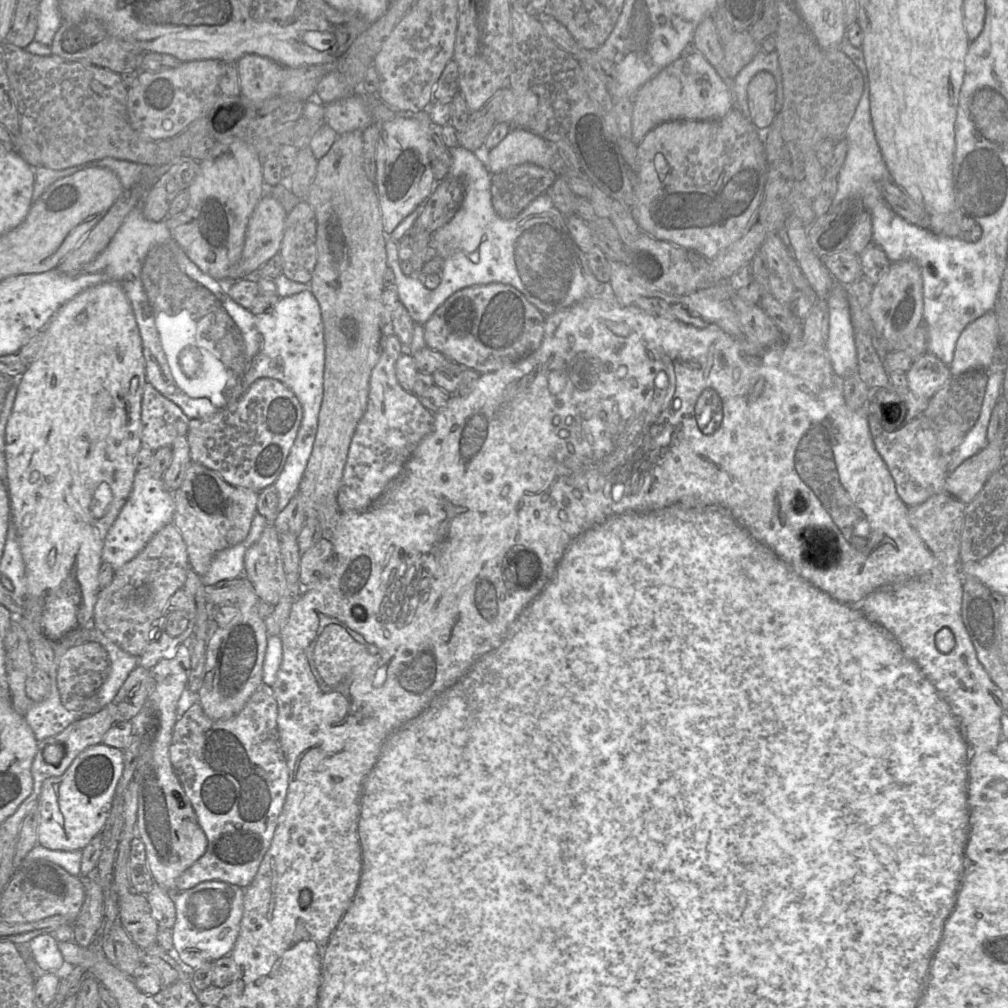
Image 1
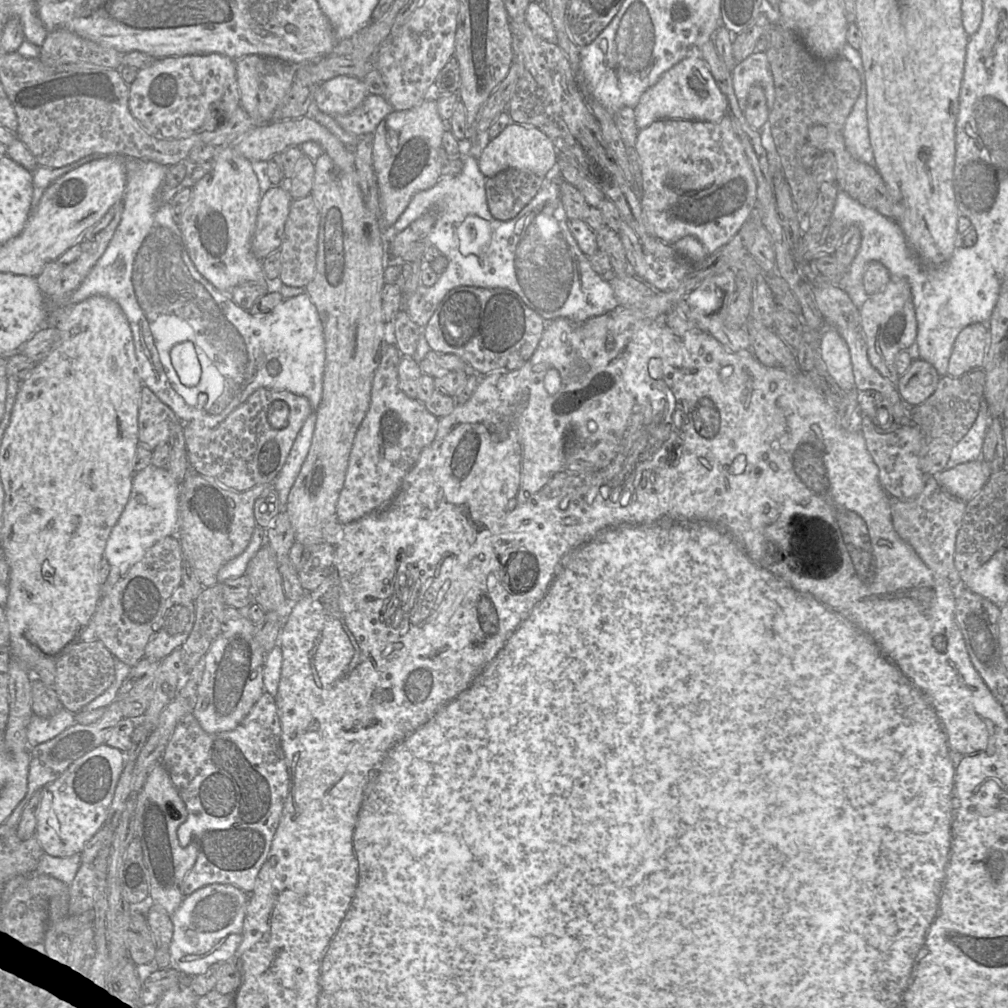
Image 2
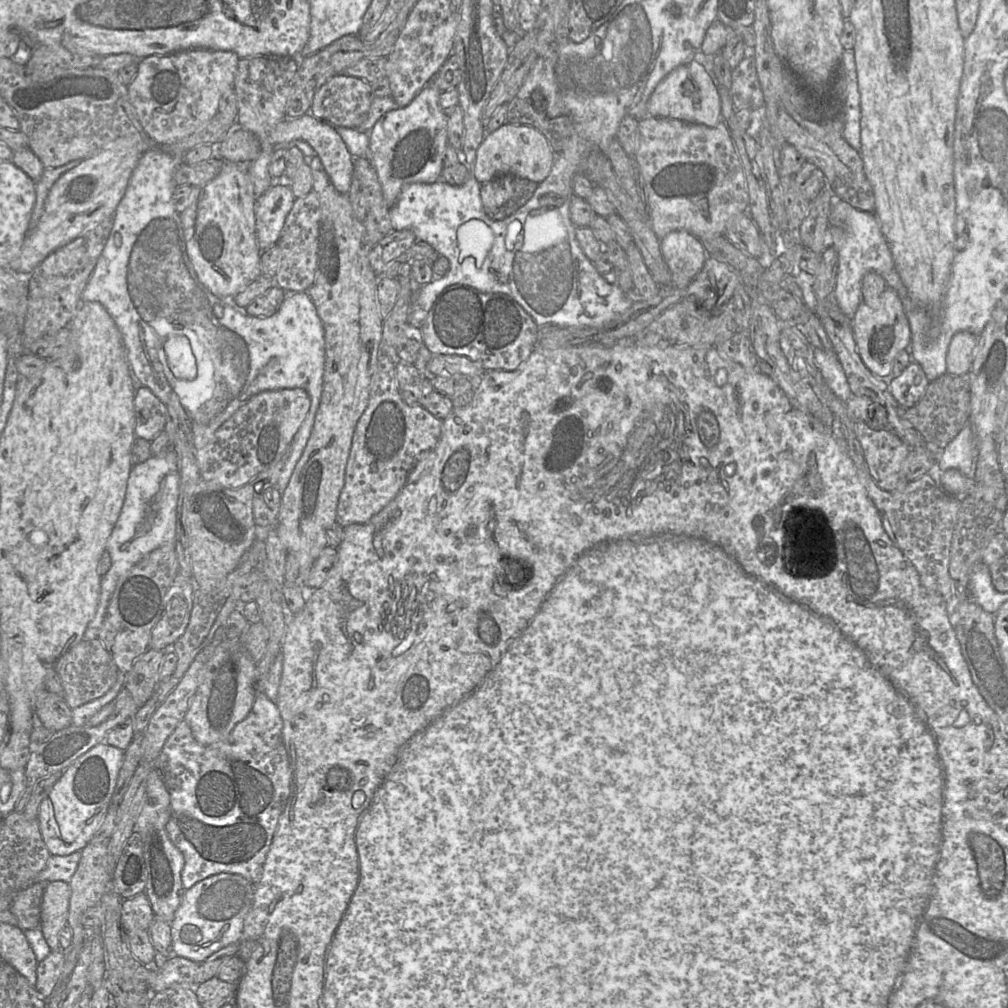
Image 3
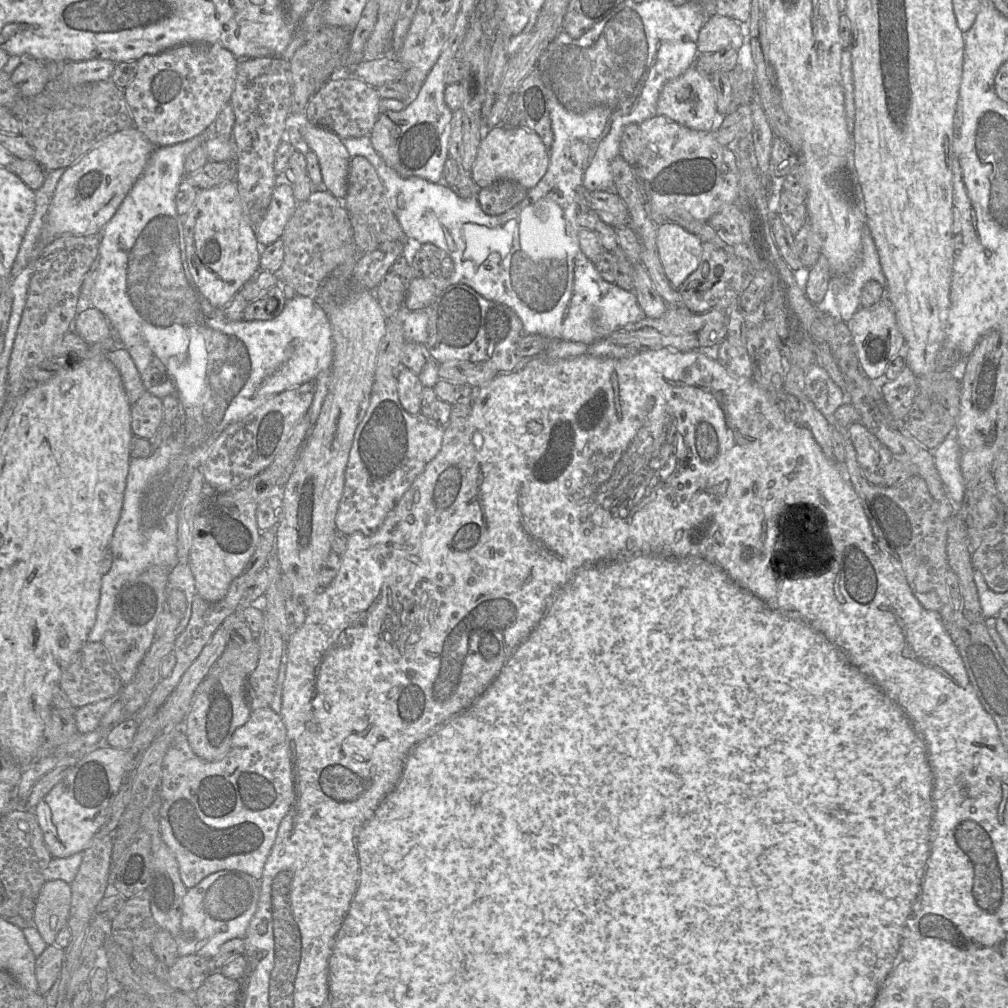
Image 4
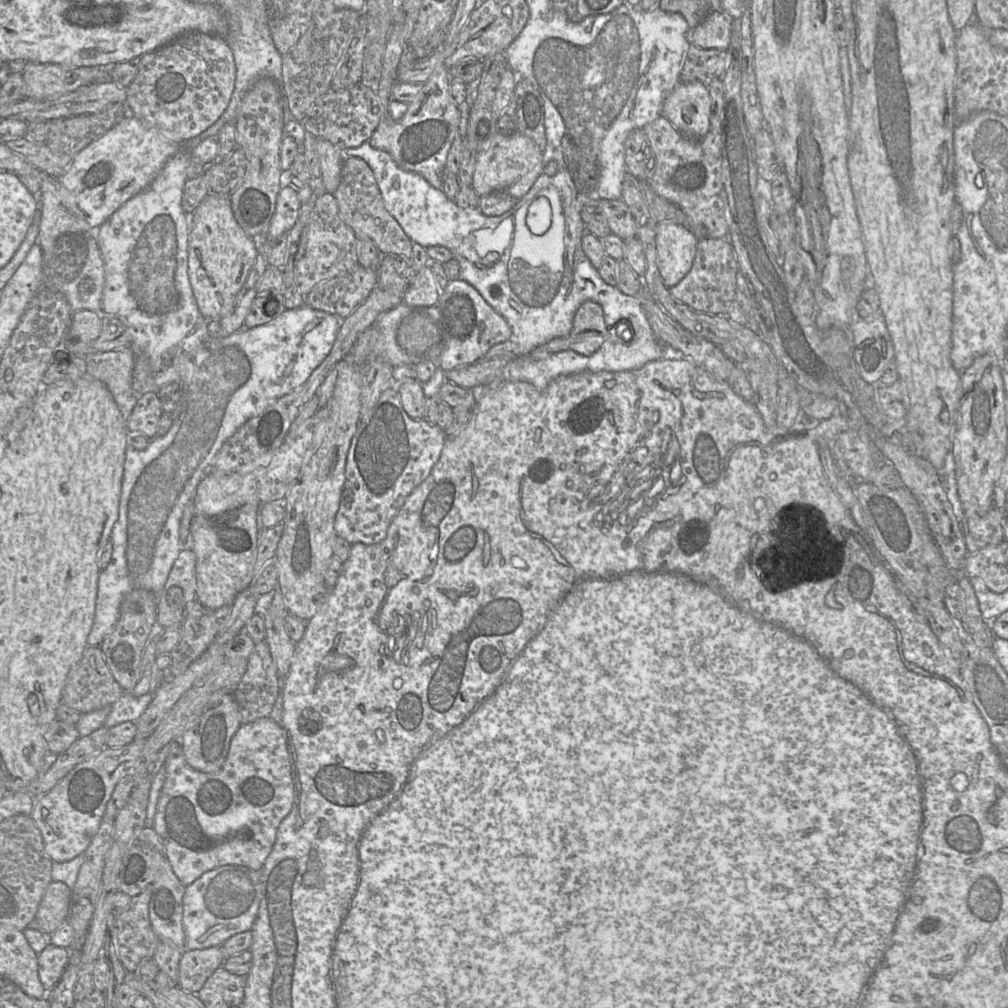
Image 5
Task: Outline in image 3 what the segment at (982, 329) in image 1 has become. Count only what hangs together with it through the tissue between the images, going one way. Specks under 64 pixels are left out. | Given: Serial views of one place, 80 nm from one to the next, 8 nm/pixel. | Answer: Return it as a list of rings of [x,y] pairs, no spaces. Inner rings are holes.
[[[967,331],[957,333],[951,340],[946,358],[947,374],[959,376],[970,373],[978,336]]]

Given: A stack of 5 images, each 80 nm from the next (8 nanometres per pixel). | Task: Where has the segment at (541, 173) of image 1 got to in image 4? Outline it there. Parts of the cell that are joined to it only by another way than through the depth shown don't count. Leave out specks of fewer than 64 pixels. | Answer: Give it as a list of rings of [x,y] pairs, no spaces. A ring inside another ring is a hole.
[[[502,179],[481,188],[477,199],[486,214],[496,216],[514,208],[527,194],[528,189],[520,183]]]

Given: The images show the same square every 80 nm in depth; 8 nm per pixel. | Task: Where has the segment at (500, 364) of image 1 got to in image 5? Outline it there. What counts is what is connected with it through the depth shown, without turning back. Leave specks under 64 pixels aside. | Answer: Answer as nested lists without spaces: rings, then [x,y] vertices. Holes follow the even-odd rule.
[[[465,280],[450,281],[441,291],[435,305],[441,313],[443,349],[440,355],[440,367],[449,371],[459,366],[467,366],[484,357],[491,347],[508,341],[512,330],[506,319],[496,312],[482,295]]]

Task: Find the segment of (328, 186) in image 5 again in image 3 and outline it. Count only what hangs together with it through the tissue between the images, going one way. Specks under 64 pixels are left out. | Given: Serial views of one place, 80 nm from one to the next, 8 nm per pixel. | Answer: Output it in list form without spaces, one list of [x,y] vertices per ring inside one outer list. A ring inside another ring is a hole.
[[[307,113],[298,118],[285,118],[276,125],[269,136],[270,143],[275,147],[290,146],[297,140],[307,142],[320,158],[336,190],[341,194],[348,195],[352,182],[355,158],[350,154],[346,144],[342,140],[342,137],[336,132],[334,126]]]

